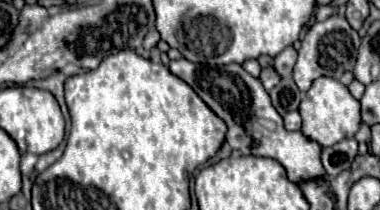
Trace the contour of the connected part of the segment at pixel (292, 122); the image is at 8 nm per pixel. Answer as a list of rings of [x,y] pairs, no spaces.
[[[290,111],[284,115],[284,125],[288,131],[300,131],[300,125],[302,125],[302,117],[298,111]]]

